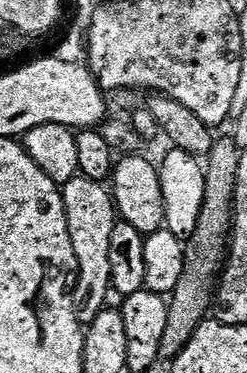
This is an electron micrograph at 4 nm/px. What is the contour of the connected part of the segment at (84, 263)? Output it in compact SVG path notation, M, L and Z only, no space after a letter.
M79 173L62 184L60 200L64 203L64 221L68 231L70 255L71 258L72 255L76 258L76 267L80 270L80 280L77 283L75 280L74 291L84 297L95 289L96 282L102 275L108 230L114 222L114 201L103 182L87 179Z

